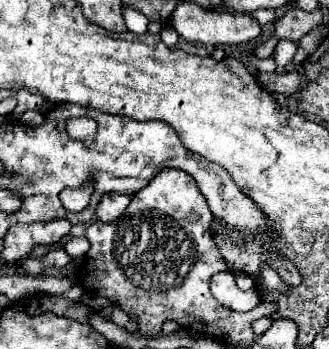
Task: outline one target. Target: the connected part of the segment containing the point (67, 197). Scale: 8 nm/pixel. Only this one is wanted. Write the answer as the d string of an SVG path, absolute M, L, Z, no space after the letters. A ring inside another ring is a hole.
M92 184L82 186L78 190L66 188L66 190L62 190L60 200L62 200L62 204L64 204L66 210L70 210L70 212L82 212L88 206L88 202L90 202L90 194L92 194Z

